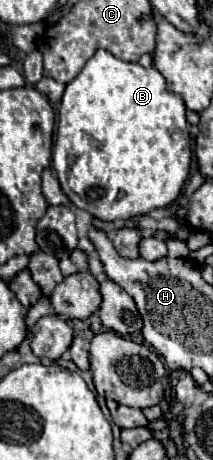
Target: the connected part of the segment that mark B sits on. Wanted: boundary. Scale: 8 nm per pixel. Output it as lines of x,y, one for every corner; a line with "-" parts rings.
98,49
66,85
58,109
52,167
66,197
102,221
128,219
170,205
188,179
193,156
186,112
182,97
166,89
166,79
158,69
144,69
140,63
122,61

